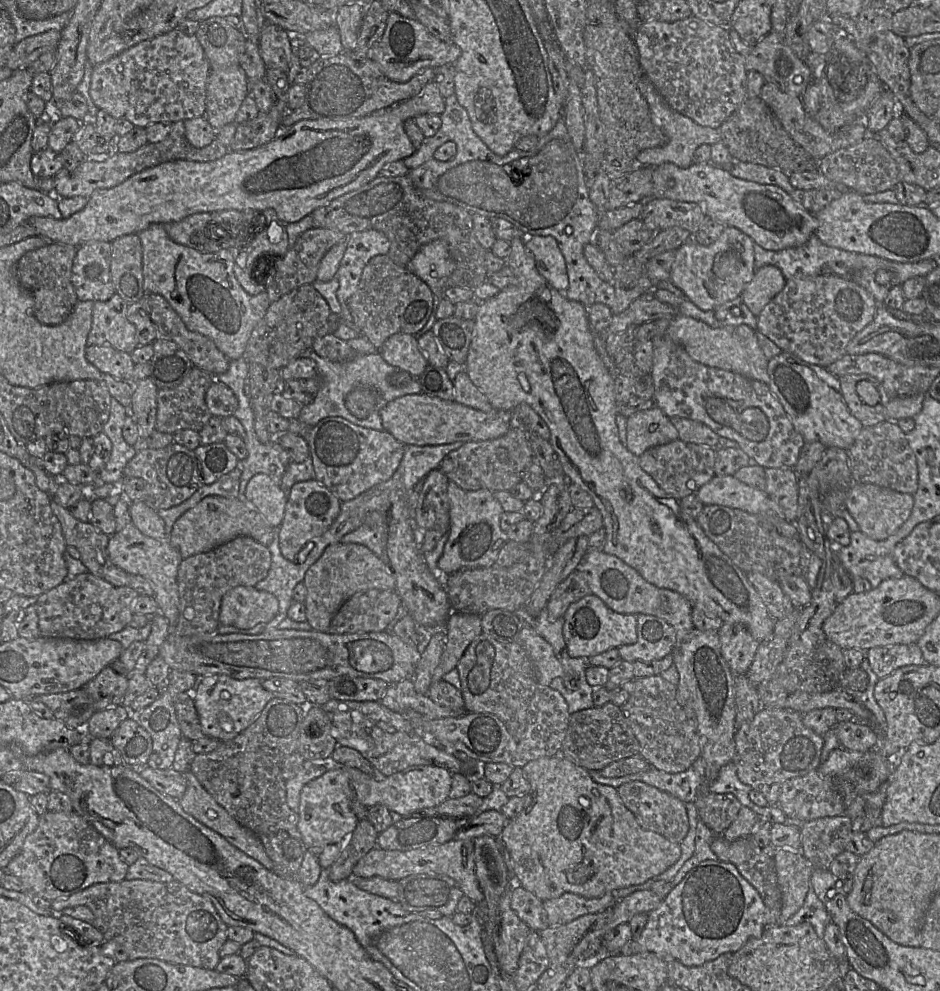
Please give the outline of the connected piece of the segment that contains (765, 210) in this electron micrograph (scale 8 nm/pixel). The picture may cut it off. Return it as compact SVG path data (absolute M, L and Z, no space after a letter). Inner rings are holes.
M711 162L692 163L687 168L672 163L651 167L654 198L700 204L708 218L739 229L764 249L778 251L801 246L817 228L815 214L799 206L778 186L736 178Z

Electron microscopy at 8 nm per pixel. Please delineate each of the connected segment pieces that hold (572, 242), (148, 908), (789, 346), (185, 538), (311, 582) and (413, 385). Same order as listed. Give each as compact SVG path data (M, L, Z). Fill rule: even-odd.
M454 93L445 98L445 109L440 118L442 123L437 133L425 137L420 147L403 160L410 170L407 175L414 186L427 198L452 203L471 215L480 214L489 219L503 218L527 236L554 237L564 256L569 280L568 288L562 293L568 299L577 301L586 308L595 303L602 303L611 308L616 298L614 286L598 276L583 253L586 244L595 244L594 235L598 231L599 213L590 200L585 184L582 154L572 145L564 119L561 117L549 133L539 137L538 144L531 151L514 148L506 155L499 156L492 152L475 133L467 111L459 104ZM448 141L453 141L457 146L455 156L448 161L434 159L435 151Z
M141 879L97 883L70 896L51 901L51 910L57 913L75 906L87 906L94 914L94 926L105 940L116 940L122 944L129 960L155 958L173 964L215 969L221 959L219 951L228 940L229 926L222 920L213 903L176 880L171 883Z
M833 274L788 280L757 316L757 330L782 351L827 368L844 356L851 339L874 318L874 297L856 282Z
M207 496L178 518L167 538L184 559L210 551L236 536L249 536L268 546L275 536L276 528L241 498Z
M338 542L329 545L309 567L304 580L307 622L320 632L329 632L331 621L340 607L355 593L370 589L396 590L396 578L390 567L364 545Z
M306 351L302 357L311 358L317 365L319 377L322 378L322 388L316 395L315 399L302 407L299 420L307 425L316 425L322 419L327 417L341 417L349 422L368 429L383 431L381 417L379 413L373 413L367 418L358 418L353 415L346 407L345 400L349 392L357 388L372 387L378 391L384 392L386 401L392 401L396 398L409 394L418 394L422 392L421 385L417 379L412 380L403 387L396 387L388 382L388 377L398 368L388 364L378 353L358 355L353 361L339 363L332 362L321 357L313 351Z

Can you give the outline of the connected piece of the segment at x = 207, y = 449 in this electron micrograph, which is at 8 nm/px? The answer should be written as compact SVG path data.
M223 442L200 444L193 451L201 465L203 482L207 485L231 472L240 462Z

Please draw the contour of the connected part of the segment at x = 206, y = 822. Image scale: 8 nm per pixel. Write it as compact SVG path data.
M188 770L182 774L187 781L187 789L184 795L178 800L178 803L183 811L191 815L207 828L224 837L232 846L261 863L266 869L273 871L274 864L266 854L258 836L248 828L240 825L234 818L232 818L227 811L220 806L202 787L191 771Z

